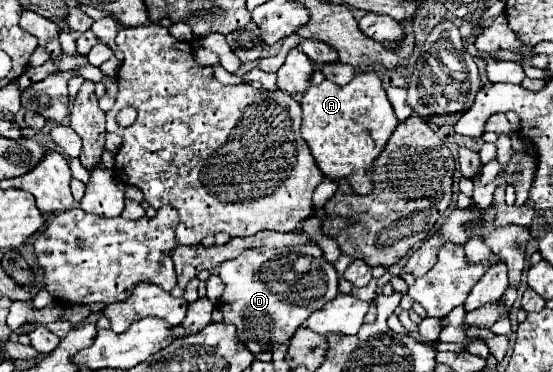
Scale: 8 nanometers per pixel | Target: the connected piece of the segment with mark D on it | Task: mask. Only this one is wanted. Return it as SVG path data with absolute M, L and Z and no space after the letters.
M316 243L264 251L248 249L240 257L224 261L218 275L226 287L218 303L224 323L236 325L236 337L254 355L288 343L312 311L338 295L338 271L324 259Z

